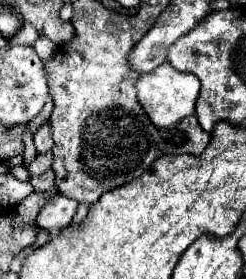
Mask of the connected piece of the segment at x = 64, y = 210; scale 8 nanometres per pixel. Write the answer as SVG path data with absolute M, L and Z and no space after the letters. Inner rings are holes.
M57 195L37 215L37 225L41 229L47 229L47 231L49 229L63 229L71 223L75 211L77 211L77 201L75 199L69 199L65 195Z

